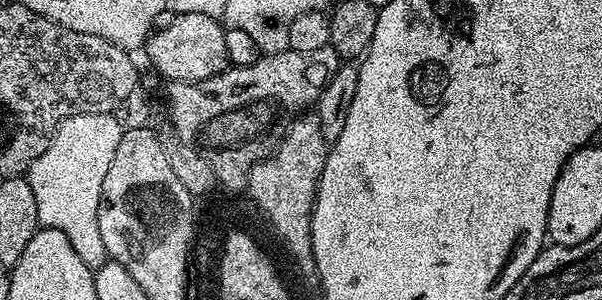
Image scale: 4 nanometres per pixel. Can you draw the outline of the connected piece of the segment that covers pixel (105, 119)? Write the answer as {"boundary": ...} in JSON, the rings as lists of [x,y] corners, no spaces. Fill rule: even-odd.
{"boundary":[[[102,112],[101,114],[77,114],[68,120],[62,120],[58,128],[51,134],[51,141],[45,150],[45,154],[41,154],[41,158],[37,158],[37,162],[33,162],[27,169],[25,175],[29,186],[33,186],[33,198],[37,198],[37,218],[40,225],[44,228],[52,228],[53,230],[61,230],[61,234],[65,234],[65,238],[69,238],[69,242],[73,242],[73,250],[77,250],[77,254],[81,254],[81,262],[85,262],[92,268],[97,270],[102,264],[108,263],[109,257],[105,250],[105,242],[101,242],[101,226],[99,225],[99,199],[103,197],[103,183],[105,182],[105,174],[109,174],[109,162],[113,162],[113,154],[117,154],[117,142],[121,142],[125,128],[115,121],[114,115]]]}

